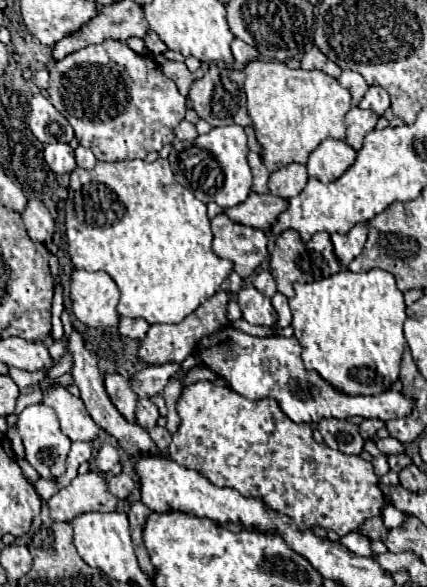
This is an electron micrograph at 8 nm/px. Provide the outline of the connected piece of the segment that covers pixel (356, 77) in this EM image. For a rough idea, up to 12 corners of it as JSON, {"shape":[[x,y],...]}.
{"shape":[[342,71],[338,83],[352,93],[358,105],[368,83],[360,73]]}

